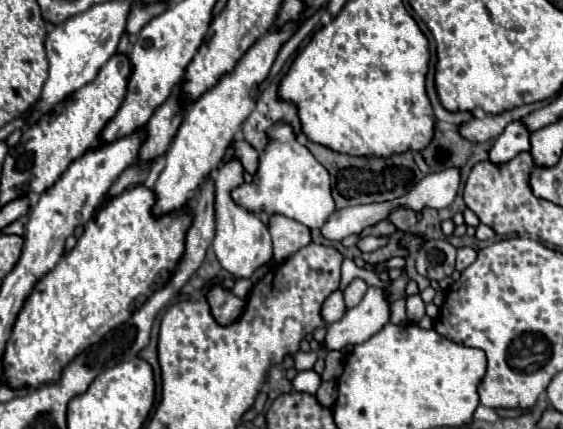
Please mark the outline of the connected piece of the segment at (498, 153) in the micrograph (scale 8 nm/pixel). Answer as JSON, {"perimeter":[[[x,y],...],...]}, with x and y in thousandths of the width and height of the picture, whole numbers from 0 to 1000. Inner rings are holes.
{"perimeter":[[[909,282],[899,291],[892,315],[877,329],[877,343],[870,347],[870,375],[874,380],[895,380],[917,366],[927,352],[941,352],[941,305],[927,282]]]}

